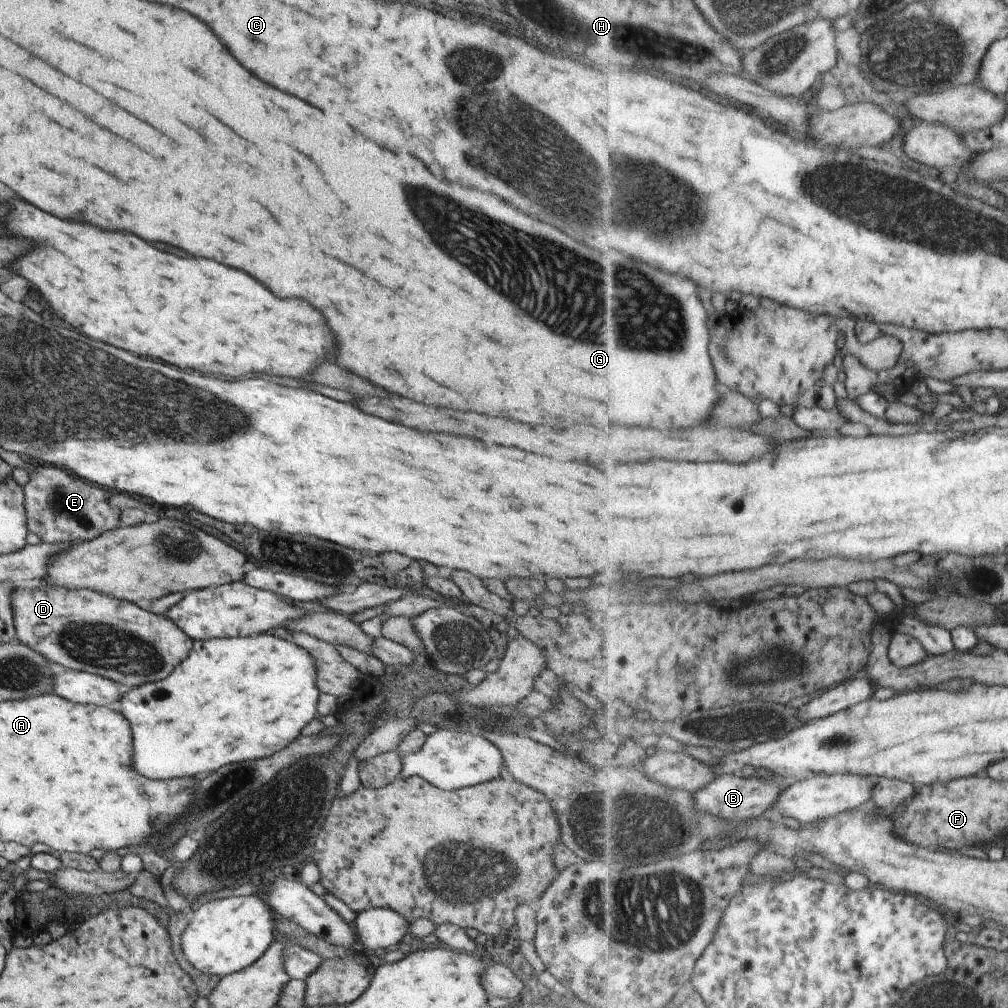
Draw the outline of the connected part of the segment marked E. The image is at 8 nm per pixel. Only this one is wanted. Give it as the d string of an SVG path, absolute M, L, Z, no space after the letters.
M35 466L29 475L29 482L24 486L23 509L25 527L29 533L36 534L44 544L67 543L75 544L98 537L104 532L121 527L119 508L111 508L108 503L109 492L85 480L75 478L62 468L52 466Z

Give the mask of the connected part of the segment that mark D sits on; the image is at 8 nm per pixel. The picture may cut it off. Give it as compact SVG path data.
M32 586L32 588L23 589L17 588L11 592L11 613L13 613L13 627L15 629L18 642L27 645L33 652L37 652L39 656L43 656L47 662L56 662L65 666L65 668L70 668L74 671L85 671L88 673L93 673L113 682L116 682L124 688L138 687L147 683L152 683L155 681L160 681L163 677L166 677L182 660L185 660L187 652L192 649L192 640L175 624L167 615L156 615L150 611L143 610L135 603L129 601L120 601L112 596L107 596L97 591L92 591L91 589L79 589L79 590L67 590L63 587L53 587L51 586Z

